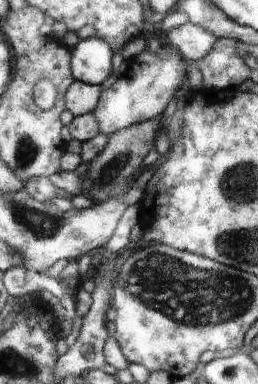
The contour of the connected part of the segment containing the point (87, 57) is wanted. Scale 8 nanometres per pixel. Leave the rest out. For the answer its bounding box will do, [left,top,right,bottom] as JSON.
[73,39,113,86]

